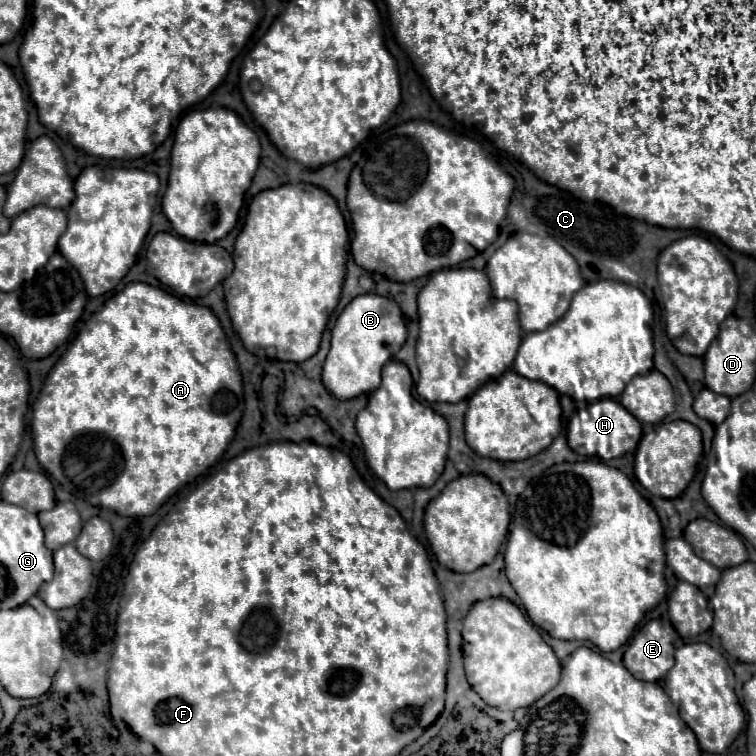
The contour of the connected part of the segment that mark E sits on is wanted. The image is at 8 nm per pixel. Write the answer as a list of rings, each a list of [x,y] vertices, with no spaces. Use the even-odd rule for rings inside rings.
[[[653,619],[631,639],[623,665],[641,681],[657,681],[674,665],[674,639],[677,633],[670,621]]]

